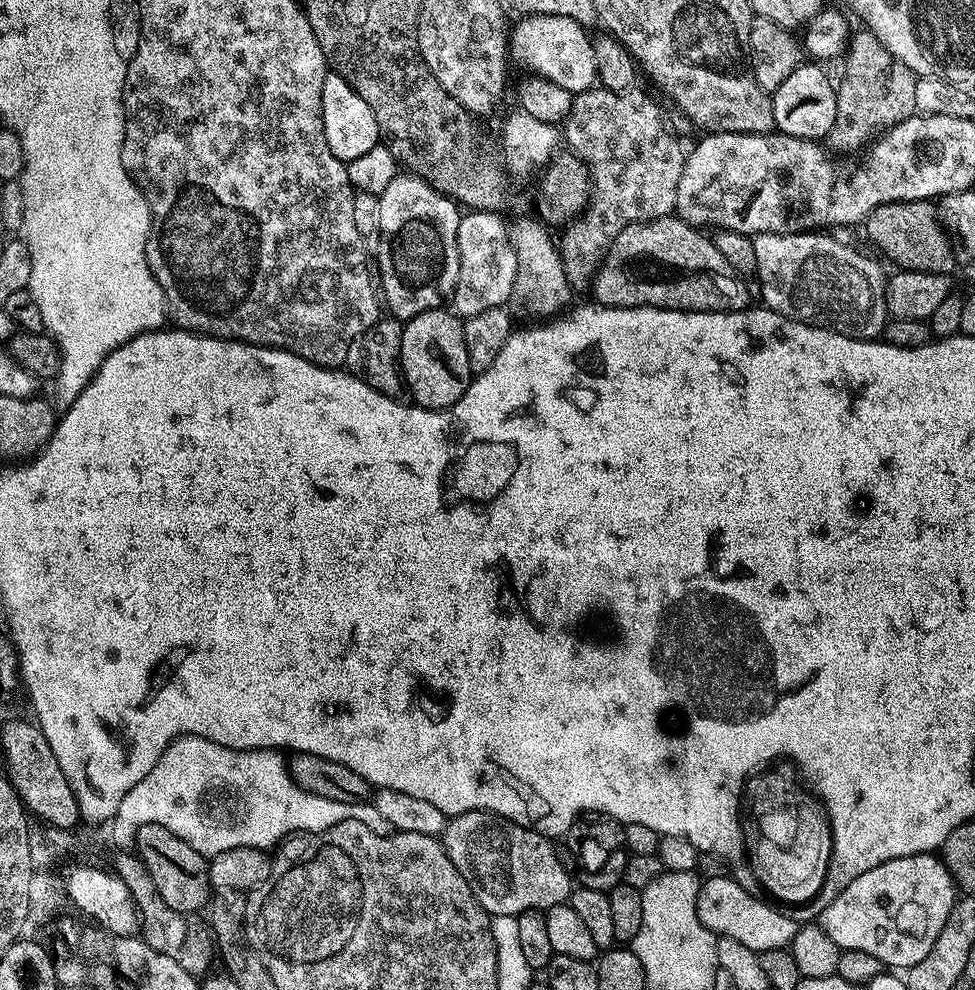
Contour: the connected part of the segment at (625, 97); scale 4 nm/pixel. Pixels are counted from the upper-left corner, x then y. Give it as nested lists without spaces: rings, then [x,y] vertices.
[[[593,86],[587,92],[575,93],[572,97],[572,105],[568,111],[568,115],[562,121],[563,127],[576,128],[576,152],[575,155],[583,160],[586,165],[586,173],[590,181],[590,191],[582,211],[571,222],[563,225],[560,240],[558,236],[558,251],[560,254],[560,261],[564,267],[564,273],[568,279],[569,285],[573,289],[584,288],[587,289],[597,268],[600,267],[600,261],[604,259],[604,254],[608,250],[608,245],[612,243],[618,234],[622,234],[622,230],[626,225],[633,222],[643,222],[645,220],[657,220],[659,216],[670,216],[675,213],[676,199],[678,198],[678,178],[682,178],[682,166],[684,165],[684,157],[686,155],[685,149],[680,149],[680,144],[671,136],[670,133],[664,129],[664,120],[660,117],[660,110],[655,102],[648,96],[643,96],[640,90],[633,90],[630,92],[607,92],[605,88]]]

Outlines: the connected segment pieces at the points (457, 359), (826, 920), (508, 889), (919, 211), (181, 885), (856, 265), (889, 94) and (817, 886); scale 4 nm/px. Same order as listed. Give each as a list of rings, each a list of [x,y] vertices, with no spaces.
[[[442,307],[426,310],[407,321],[402,330],[402,342],[400,343],[400,371],[407,391],[408,388],[412,391],[413,398],[411,397],[411,399],[419,407],[439,410],[454,406],[454,402],[458,402],[458,398],[462,398],[462,394],[466,394],[466,390],[474,379],[470,358],[466,354],[464,320],[447,307]]]
[[[919,852],[916,856],[887,860],[882,866],[874,866],[874,870],[866,870],[866,874],[854,878],[854,882],[826,906],[818,923],[840,949],[862,950],[880,959],[889,969],[907,970],[930,954],[957,899],[956,881],[943,859],[936,854]]]
[[[467,812],[451,817],[444,825],[442,843],[450,862],[458,866],[458,874],[466,878],[478,902],[492,916],[517,917],[522,912],[547,910],[565,903],[571,897],[574,880],[566,874],[566,870],[562,870],[553,841],[534,830],[503,820],[493,812]]]
[[[911,200],[883,204],[869,214],[867,220],[863,221],[862,228],[868,231],[873,246],[889,256],[896,263],[897,269],[942,274],[947,277],[957,271],[953,237],[944,227],[940,209],[933,201]]]
[[[143,824],[140,828],[135,829],[134,844],[136,840],[135,855],[139,857],[162,902],[170,906],[170,910],[178,910],[185,914],[196,914],[196,912],[205,907],[210,899],[210,885],[208,881],[208,864],[209,857],[203,856],[194,846],[182,842],[166,826],[157,824]]]
[[[817,231],[763,232],[751,237],[755,261],[755,282],[760,283],[760,296],[763,307],[774,310],[791,320],[803,324],[813,324],[819,328],[829,328],[838,334],[846,334],[855,340],[874,340],[883,333],[890,317],[884,301],[886,272],[883,272],[872,260],[843,248],[830,234],[819,234]]]
[[[867,30],[851,33],[843,60],[844,78],[838,82],[836,117],[834,126],[828,131],[826,144],[837,153],[848,154],[844,152],[863,149],[898,122],[917,115],[914,86],[918,78],[905,64],[895,60],[890,50],[886,50],[876,35]]]
[[[756,780],[756,783],[752,784],[752,791],[756,820],[753,821],[753,849],[748,854],[748,860],[752,864],[750,871],[761,889],[764,888],[769,897],[774,896],[772,898],[775,901],[788,904],[786,906],[803,906],[820,892],[825,882],[828,854],[827,825],[808,797],[800,796],[800,792],[796,792],[792,784],[784,784],[784,780]]]

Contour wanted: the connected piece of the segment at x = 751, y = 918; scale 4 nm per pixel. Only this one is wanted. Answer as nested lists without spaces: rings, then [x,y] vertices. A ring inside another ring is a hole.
[[[707,877],[700,885],[698,894],[698,918],[717,937],[725,936],[750,946],[750,950],[762,953],[771,948],[788,948],[798,924],[787,911],[779,912],[775,903],[759,900],[756,892],[748,892],[739,879]],[[770,903],[770,904],[767,904]]]

